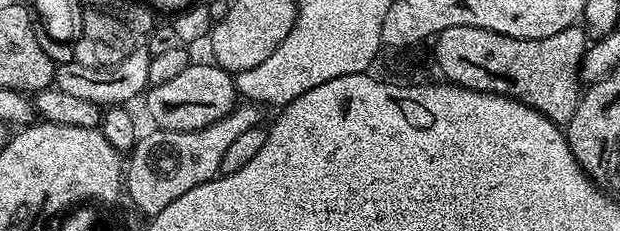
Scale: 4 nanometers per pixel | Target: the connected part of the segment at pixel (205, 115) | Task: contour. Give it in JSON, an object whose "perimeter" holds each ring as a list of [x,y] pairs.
{"perimeter":[[[212,61],[190,62],[189,67],[183,69],[183,73],[179,73],[171,81],[165,81],[163,85],[150,86],[143,96],[143,104],[145,103],[150,117],[153,118],[152,126],[163,131],[198,131],[207,125],[215,125],[215,121],[227,117],[227,113],[231,113],[238,102],[239,96],[234,76]]]}

